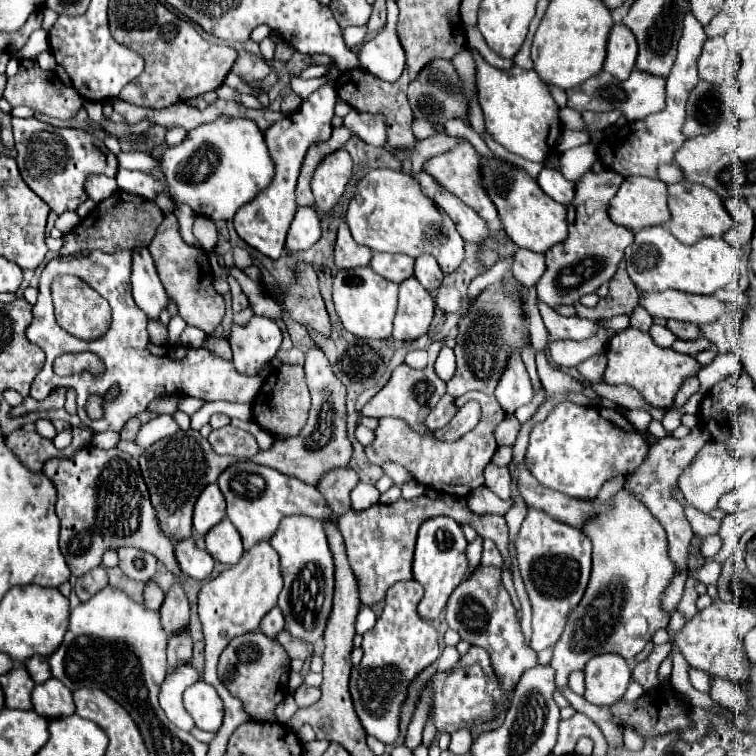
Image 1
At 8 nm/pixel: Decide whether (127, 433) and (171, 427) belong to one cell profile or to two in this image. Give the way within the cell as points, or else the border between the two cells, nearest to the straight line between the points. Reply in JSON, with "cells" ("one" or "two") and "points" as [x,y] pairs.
{"cells":"two","points":[[135,440],[140,429],[148,421],[157,417],[157,414]]}

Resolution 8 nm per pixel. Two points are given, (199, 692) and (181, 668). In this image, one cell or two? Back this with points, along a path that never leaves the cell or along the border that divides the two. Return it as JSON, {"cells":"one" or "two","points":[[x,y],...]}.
{"cells":"two","points":[[195,726],[190,713],[184,707],[183,694],[190,685],[197,683],[202,678]]}

